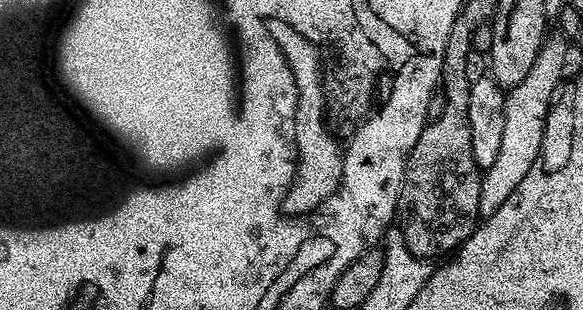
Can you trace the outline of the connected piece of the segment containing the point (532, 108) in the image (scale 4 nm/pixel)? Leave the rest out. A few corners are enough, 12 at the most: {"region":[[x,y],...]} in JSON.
{"region":[[547,38],[509,88],[504,137],[482,176],[480,212],[496,213],[528,177],[565,67]]}

